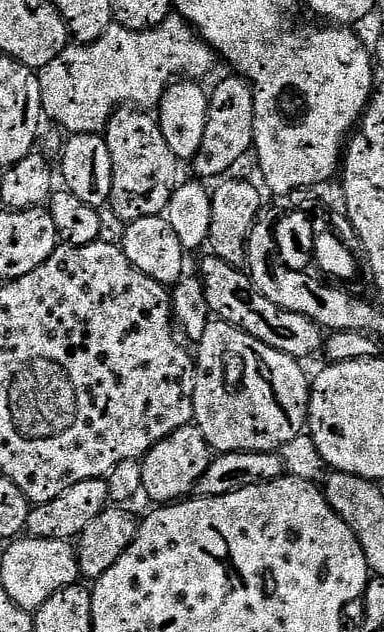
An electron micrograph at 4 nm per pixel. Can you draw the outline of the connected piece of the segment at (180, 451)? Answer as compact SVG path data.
M190 425L155 444L145 458L140 460L144 498L149 498L153 505L168 505L192 496L203 473L207 473L209 464L215 458L215 451L209 448L209 443L210 440L197 426Z

